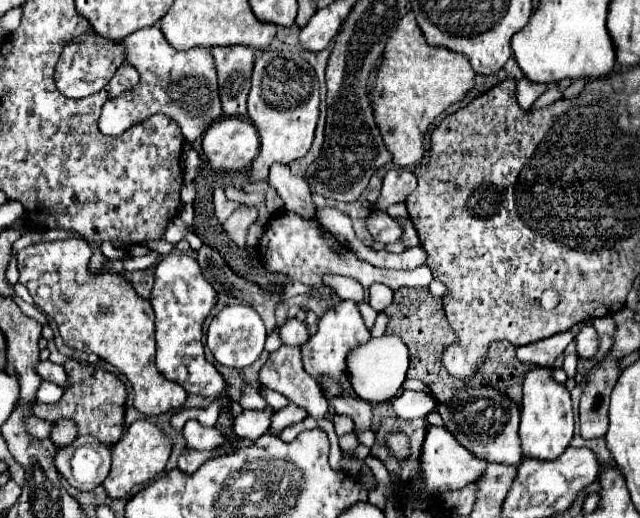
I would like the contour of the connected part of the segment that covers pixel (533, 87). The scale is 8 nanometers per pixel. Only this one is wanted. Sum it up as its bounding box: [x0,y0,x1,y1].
[517,78,547,108]

